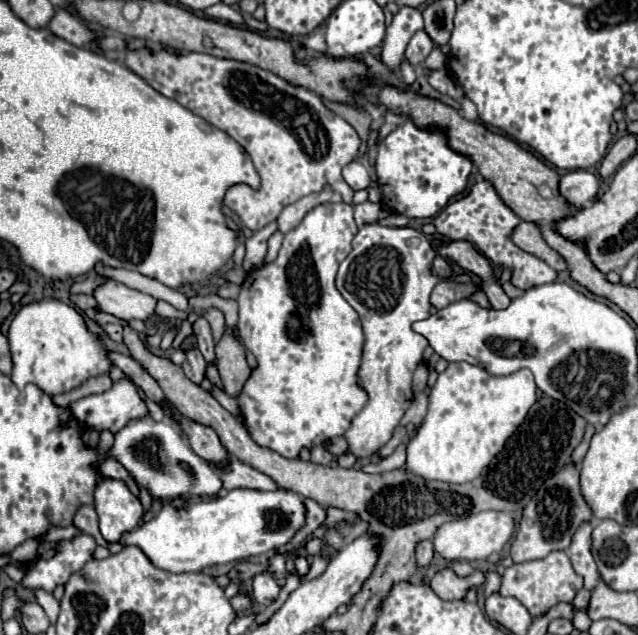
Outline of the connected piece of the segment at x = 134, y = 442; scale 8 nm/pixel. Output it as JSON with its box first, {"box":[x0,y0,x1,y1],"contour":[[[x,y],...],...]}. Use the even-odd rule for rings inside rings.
{"box":[106,419,222,499],"contour":[[[138,419],[130,421],[120,433],[116,433],[114,447],[106,453],[116,457],[128,473],[144,485],[152,497],[162,497],[162,499],[172,499],[176,495],[196,495],[196,497],[214,497],[218,489],[222,487],[222,481],[218,473],[206,465],[202,457],[196,457],[196,453],[188,447],[188,443],[180,437],[176,427],[168,421],[152,421],[152,419]],[[186,461],[194,475],[184,471],[178,463]]]}

